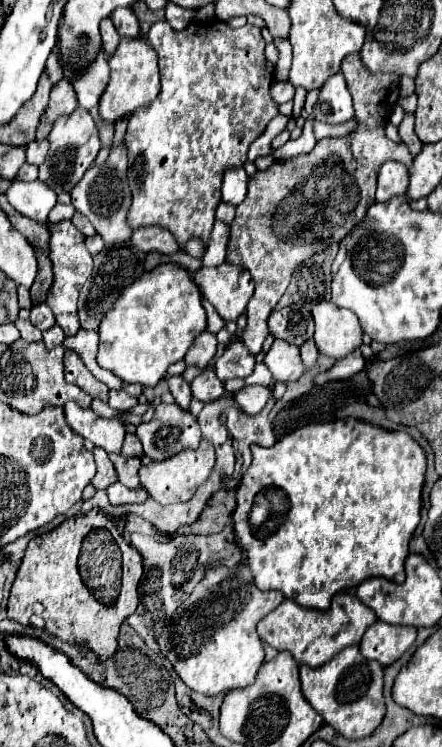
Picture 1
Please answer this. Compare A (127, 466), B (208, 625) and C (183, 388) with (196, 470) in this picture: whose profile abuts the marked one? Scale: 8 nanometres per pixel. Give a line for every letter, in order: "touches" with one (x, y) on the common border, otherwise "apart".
A: touches (139, 470)
B: apart
C: apart

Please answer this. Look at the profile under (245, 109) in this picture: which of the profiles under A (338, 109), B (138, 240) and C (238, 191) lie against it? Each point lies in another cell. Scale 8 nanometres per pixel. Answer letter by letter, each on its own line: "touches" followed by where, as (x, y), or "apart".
A: apart
B: touches (164, 228)
C: touches (223, 176)

